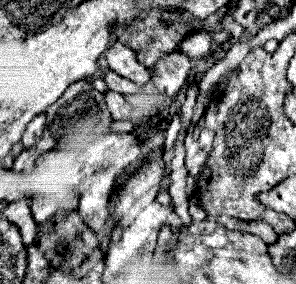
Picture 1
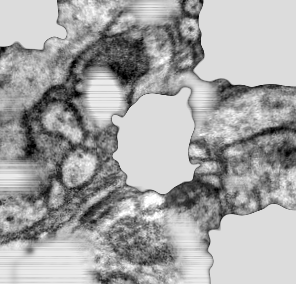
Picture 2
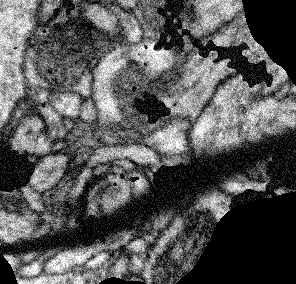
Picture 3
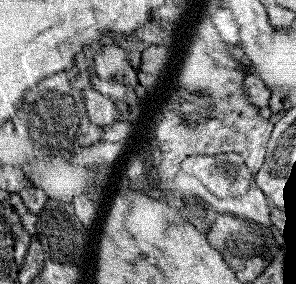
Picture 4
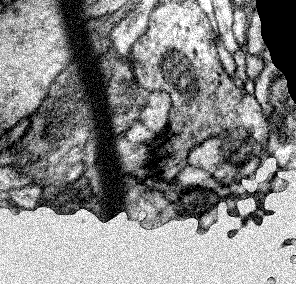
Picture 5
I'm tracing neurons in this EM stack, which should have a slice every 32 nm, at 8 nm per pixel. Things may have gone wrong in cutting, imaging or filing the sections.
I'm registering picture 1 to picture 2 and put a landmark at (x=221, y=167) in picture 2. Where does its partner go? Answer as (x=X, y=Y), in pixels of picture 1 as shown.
(x=183, y=219)

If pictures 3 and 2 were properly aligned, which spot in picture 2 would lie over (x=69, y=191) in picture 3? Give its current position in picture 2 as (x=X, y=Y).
(x=86, y=198)

